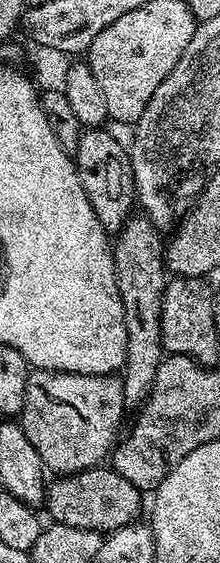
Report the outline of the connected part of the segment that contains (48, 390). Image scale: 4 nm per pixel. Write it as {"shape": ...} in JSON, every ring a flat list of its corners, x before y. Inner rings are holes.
{"shape":[[33,371,27,379,27,399,19,423,27,439,31,439,31,447,39,451,46,470,68,475,100,466,104,462,101,460,110,456,119,437,117,428,125,408,120,376]]}

